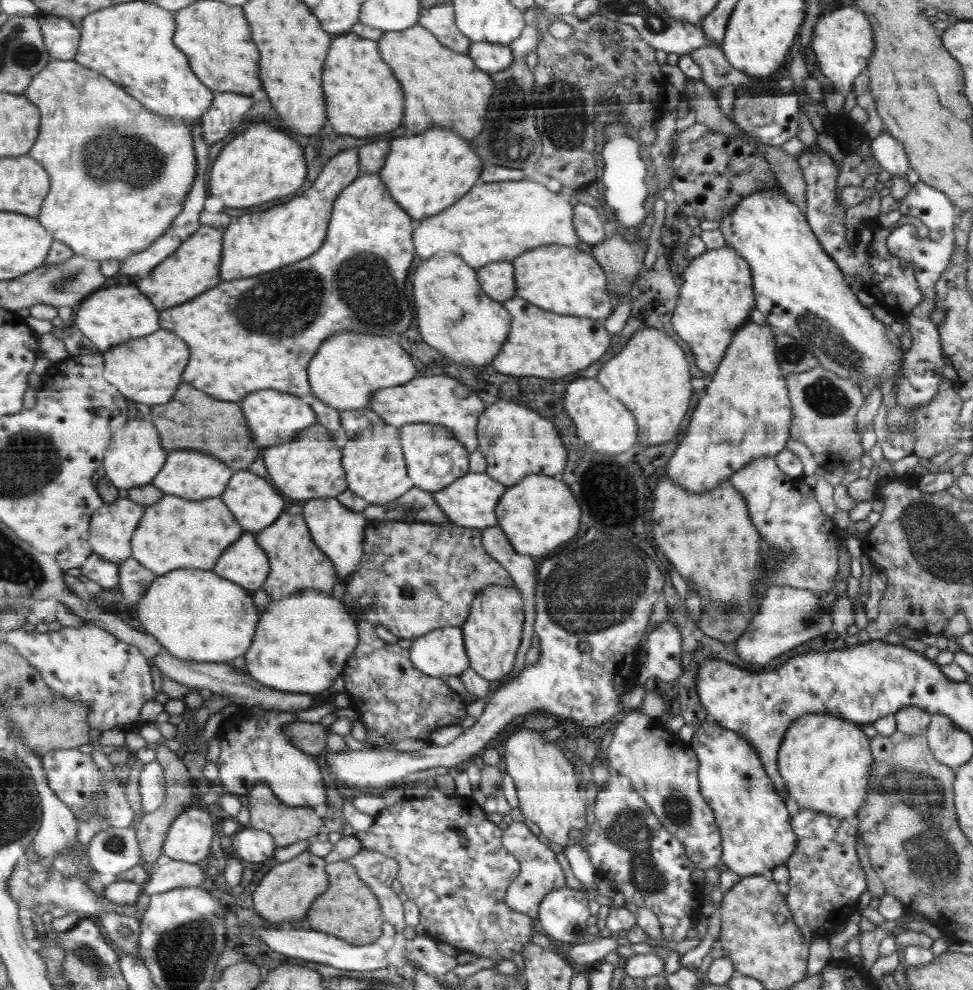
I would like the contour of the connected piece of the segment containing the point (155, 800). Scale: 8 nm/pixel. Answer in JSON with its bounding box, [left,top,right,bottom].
[140,760,168,812]

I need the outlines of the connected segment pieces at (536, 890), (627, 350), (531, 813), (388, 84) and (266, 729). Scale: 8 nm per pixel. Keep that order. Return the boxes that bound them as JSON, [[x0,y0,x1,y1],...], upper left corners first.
[[503,821,566,916],[598,328,692,444],[504,729,586,847],[324,33,404,136],[218,710,327,808]]

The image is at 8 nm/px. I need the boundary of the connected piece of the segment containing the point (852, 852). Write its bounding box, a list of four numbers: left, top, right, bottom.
[785,809,866,945]

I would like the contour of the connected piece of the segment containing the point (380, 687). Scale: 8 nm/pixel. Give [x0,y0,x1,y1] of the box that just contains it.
[342,608,466,750]

